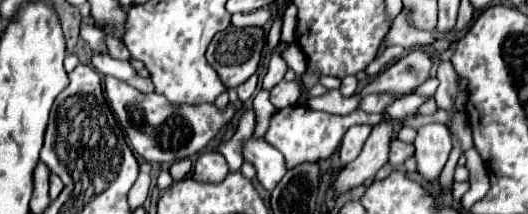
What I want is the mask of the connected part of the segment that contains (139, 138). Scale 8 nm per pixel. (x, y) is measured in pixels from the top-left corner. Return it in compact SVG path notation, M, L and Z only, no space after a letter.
M106 77L106 99L116 113L128 145L134 153L148 163L174 163L176 159L192 157L206 147L208 139L214 139L224 125L230 125L236 109L228 105L226 111L218 111L216 105L172 105L162 95L140 93L120 79Z

